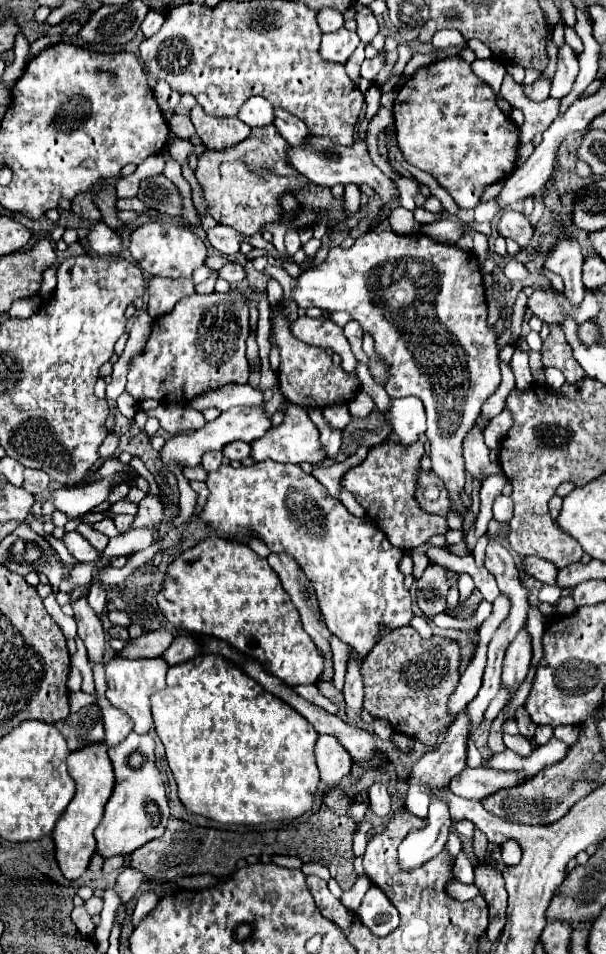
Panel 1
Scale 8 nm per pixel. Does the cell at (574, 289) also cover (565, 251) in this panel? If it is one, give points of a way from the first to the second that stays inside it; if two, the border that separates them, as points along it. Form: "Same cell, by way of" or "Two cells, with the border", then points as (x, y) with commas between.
Same cell, by way of (575, 274)

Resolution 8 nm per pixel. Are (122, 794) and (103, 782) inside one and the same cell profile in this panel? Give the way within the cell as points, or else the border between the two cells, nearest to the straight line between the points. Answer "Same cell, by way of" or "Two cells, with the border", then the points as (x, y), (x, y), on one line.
Two cells, with the border (95, 853), (96, 839), (94, 838), (94, 832), (104, 817), (106, 804), (110, 799), (115, 784), (112, 761), (107, 753), (108, 747)

